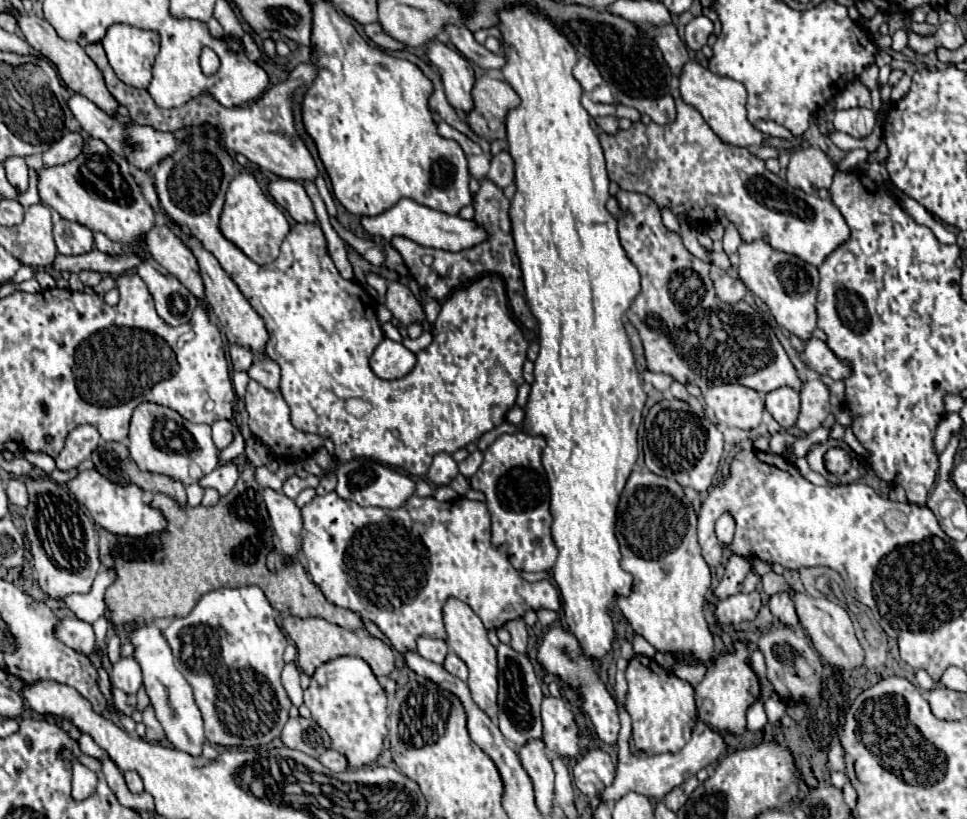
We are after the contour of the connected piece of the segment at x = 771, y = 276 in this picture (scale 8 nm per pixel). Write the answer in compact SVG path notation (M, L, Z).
M763 239L741 243L739 247L739 279L753 291L773 313L775 321L785 327L789 333L795 333L799 339L809 339L815 325L815 297L819 285L817 267L797 259L795 255L787 255L775 251Z

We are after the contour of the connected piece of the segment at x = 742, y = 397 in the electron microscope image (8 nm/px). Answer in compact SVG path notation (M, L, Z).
M719 385L711 387L705 395L705 403L713 409L719 423L737 429L753 429L761 423L765 403L759 393L743 385Z

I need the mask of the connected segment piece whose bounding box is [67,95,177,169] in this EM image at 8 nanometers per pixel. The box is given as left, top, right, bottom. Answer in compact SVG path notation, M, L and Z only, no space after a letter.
M71 95L67 99L67 107L71 109L73 117L81 123L81 129L85 133L89 133L95 139L101 139L103 143L107 143L109 149L113 149L115 153L123 155L129 163L133 163L139 169L151 169L155 163L159 163L163 157L171 155L177 147L177 141L173 137L173 133L161 133L155 131L153 127L141 127L141 125L125 125L109 115L105 115L95 103L91 103L89 99L85 99L83 95Z

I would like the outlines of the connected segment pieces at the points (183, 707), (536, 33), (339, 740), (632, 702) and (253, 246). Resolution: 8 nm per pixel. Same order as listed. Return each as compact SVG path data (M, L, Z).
M133 623L129 643L135 647L133 659L139 663L141 671L143 671L143 687L151 699L151 705L157 713L159 723L163 725L167 739L179 751L185 751L193 757L201 755L201 745L205 741L201 711L193 699L193 689L185 681L185 677L175 669L171 647L169 647L169 643L165 643L163 633L155 625L135 625Z
M515 7L509 11L501 11L499 17L501 17L501 31L503 31L503 39L505 39L505 53L507 53L507 65L501 69L501 73L503 73L505 81L521 97L521 105L517 109L511 109L507 115L507 141L509 141L509 153L515 161L515 185L517 185L517 193L511 199L511 225L513 225L517 255L521 261L525 295L527 295L529 309L539 323L539 345L541 345L539 355L535 359L535 381L531 385L531 395L529 395L529 403L525 407L525 419L521 423L521 429L525 433L541 435L547 439L541 461L543 461L547 481L549 481L549 491L551 491L551 515L553 515L551 535L553 535L555 547L559 549L559 557L553 567L553 579L563 597L565 623L567 623L569 631L579 639L581 649L585 651L585 657L599 663L611 651L613 639L615 639L615 625L613 625L609 607L615 603L617 597L629 595L631 583L633 583L633 577L621 569L621 551L619 551L619 543L615 537L615 521L617 521L617 503L621 499L621 491L625 489L625 479L629 479L629 475L637 463L637 457L639 457L637 433L639 433L639 425L643 421L643 407L647 401L647 395L643 393L643 381L639 379L639 373L635 369L631 345L629 345L629 339L623 329L623 315L639 293L639 271L631 263L631 259L627 257L627 253L623 251L623 247L619 243L615 217L605 209L605 203L609 199L609 177L607 177L599 137L591 129L591 123L589 123L591 117L581 105L583 89L571 75L571 69L577 63L575 49L557 29L553 29L553 25L543 17L543 13L535 13L531 7Z
M337 657L317 667L305 691L311 719L331 737L331 749L345 755L351 769L373 763L387 737L387 697L371 667L359 657Z
M635 655L629 661L625 679L629 685L625 695L625 709L633 721L633 741L637 749L643 751L643 755L677 753L683 749L683 745L691 739L691 731L697 723L693 687L645 655Z
M241 173L229 185L223 213L219 219L219 229L223 237L229 239L235 247L239 247L251 261L255 261L257 265L267 265L277 259L279 247L289 233L289 223L285 215L275 207L275 203L271 203L263 195L255 177L249 173Z

